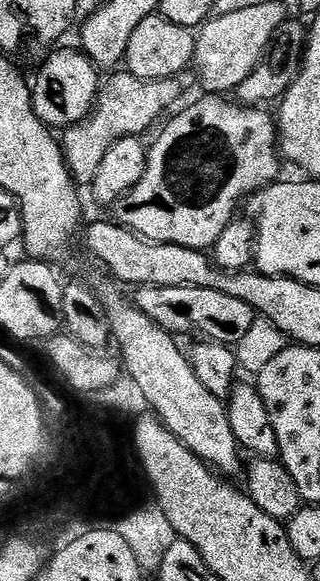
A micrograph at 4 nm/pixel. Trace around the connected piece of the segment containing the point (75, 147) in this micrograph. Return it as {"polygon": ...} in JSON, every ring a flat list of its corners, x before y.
{"polygon":[[130,71,122,72,112,72,108,81,106,78,94,110,87,120,70,126,64,132,67,134,61,137,63,156,67,158,71,176,80,186,90,186,94,181,101,167,101,159,105,159,110,145,126,137,143,135,143,132,183,93,182,80,179,77,166,77,163,81,143,81,140,77,134,77]]}

